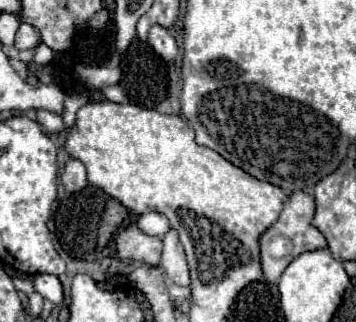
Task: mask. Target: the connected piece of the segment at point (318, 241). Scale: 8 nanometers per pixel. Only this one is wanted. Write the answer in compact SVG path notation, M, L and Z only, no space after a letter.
M297 190L297 192L293 192L287 198L285 208L279 214L279 220L261 234L261 238L259 238L261 270L263 270L263 274L265 274L265 278L269 282L277 282L279 276L283 274L283 270L289 266L289 262L293 258L297 258L299 254L309 252L309 250L317 250L317 248L327 248L327 242L325 242L323 234L317 228L311 226L313 212L315 212L315 200L313 200L313 196L309 196L303 190Z

